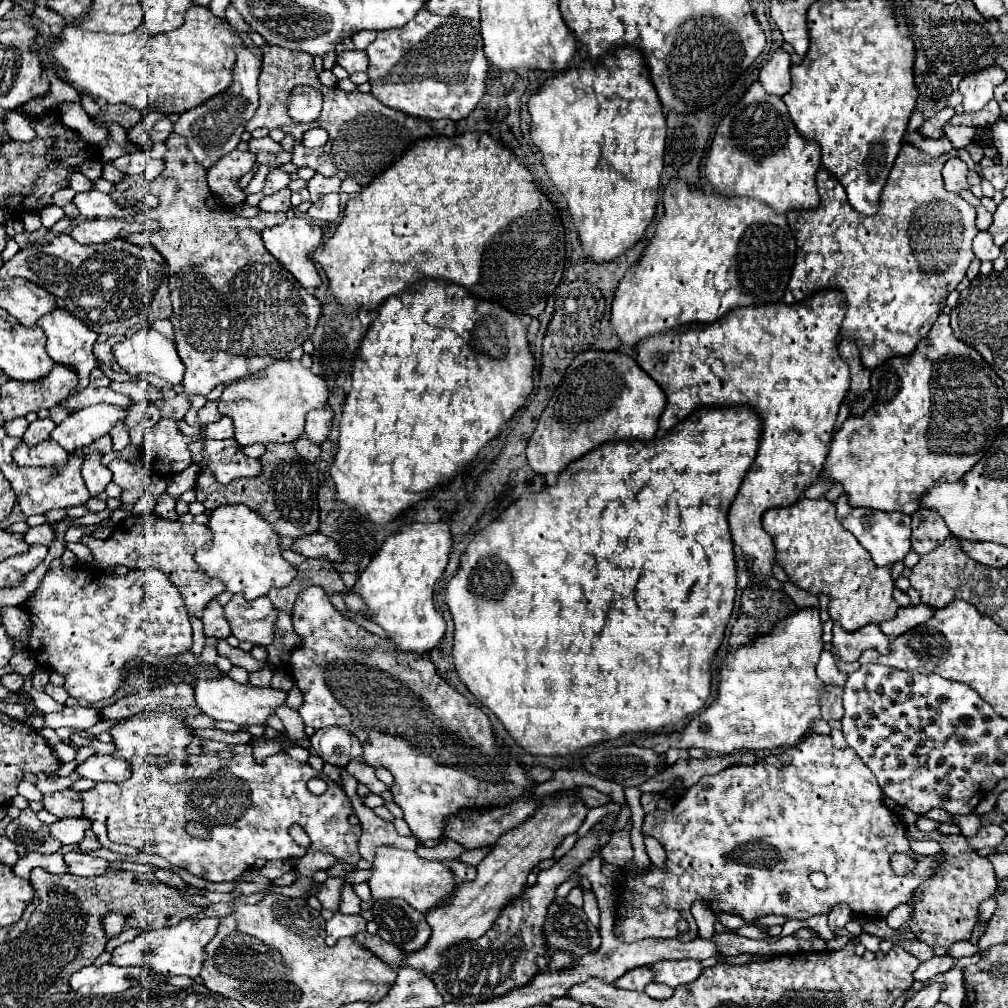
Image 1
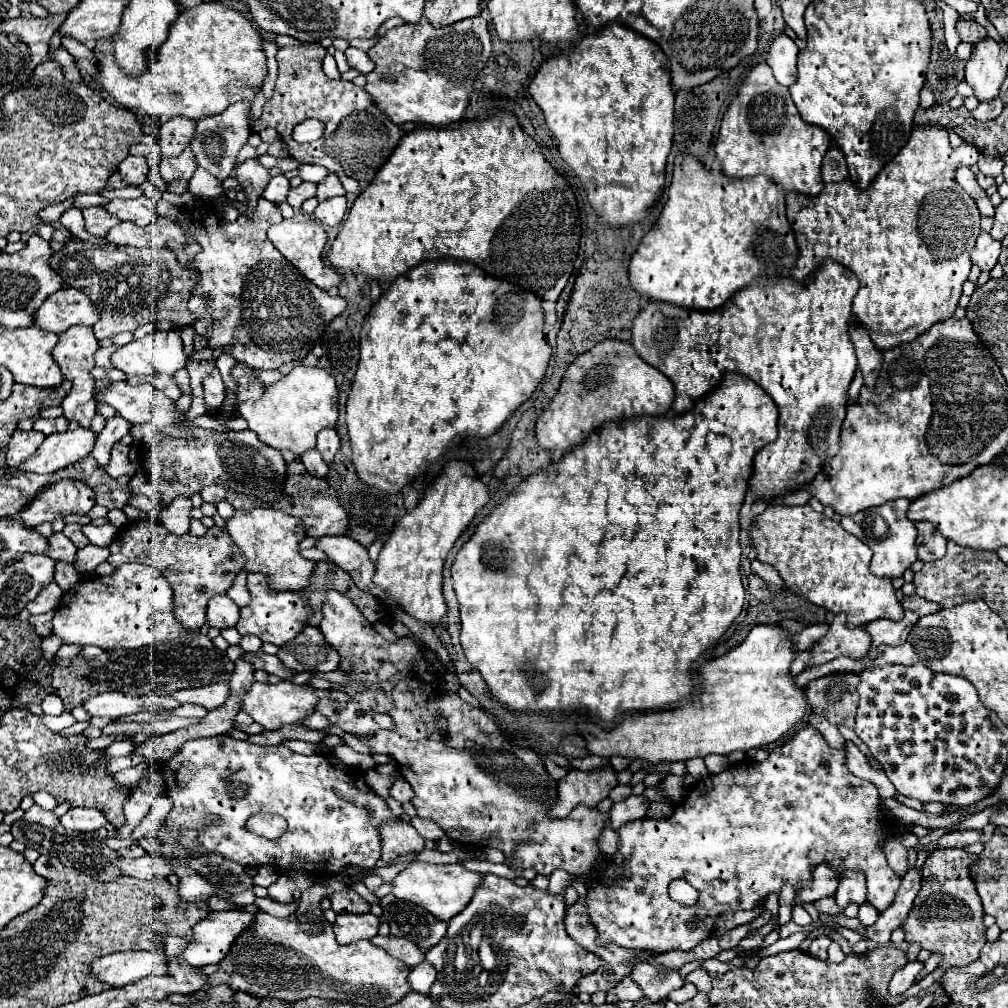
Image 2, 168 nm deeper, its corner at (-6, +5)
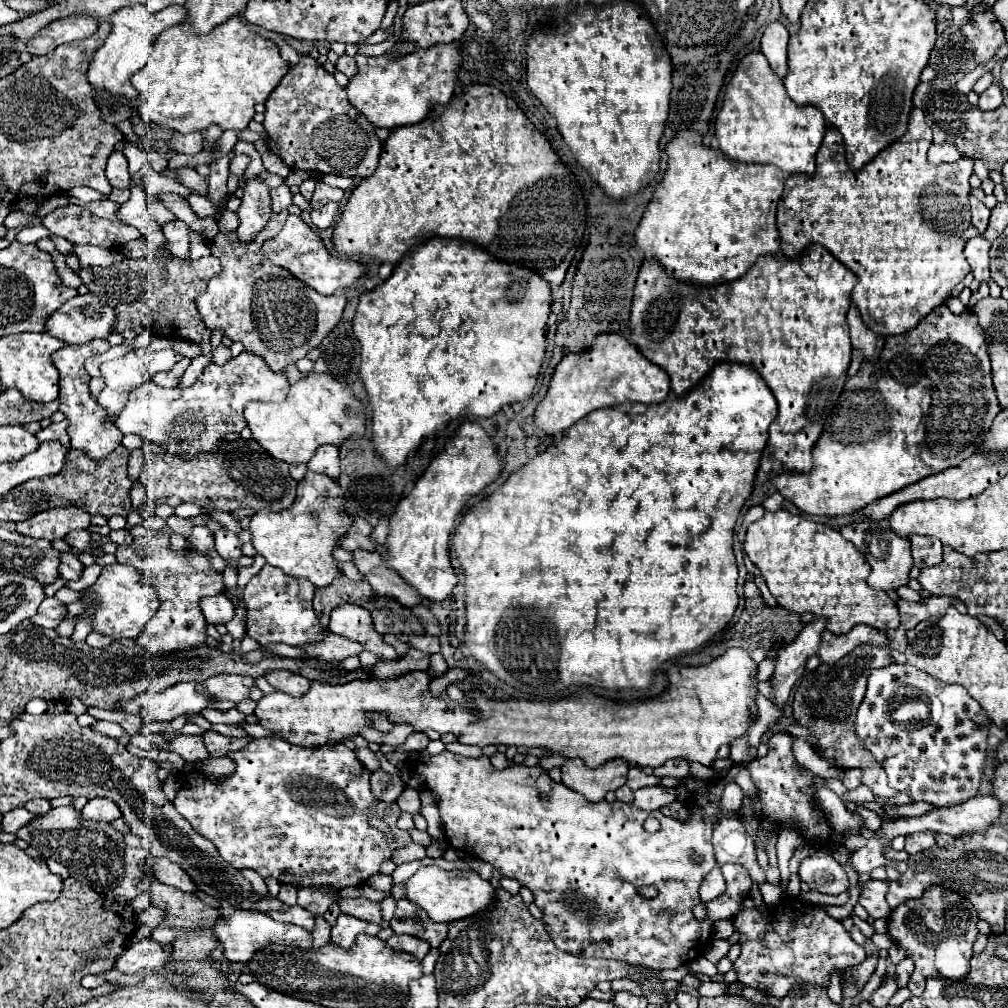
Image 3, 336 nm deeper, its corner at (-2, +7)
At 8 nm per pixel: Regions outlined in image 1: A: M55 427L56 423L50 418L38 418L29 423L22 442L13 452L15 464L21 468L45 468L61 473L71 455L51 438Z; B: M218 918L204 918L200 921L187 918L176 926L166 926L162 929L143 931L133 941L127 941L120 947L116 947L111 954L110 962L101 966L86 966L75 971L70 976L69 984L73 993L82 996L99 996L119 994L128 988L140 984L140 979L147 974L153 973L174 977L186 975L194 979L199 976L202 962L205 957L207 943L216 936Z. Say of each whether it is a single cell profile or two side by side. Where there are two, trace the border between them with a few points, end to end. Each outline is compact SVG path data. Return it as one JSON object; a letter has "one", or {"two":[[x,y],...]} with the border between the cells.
{"A":{"two":[[51,438],[47,438],[33,446],[22,442]]},"B":{"two":[[109,963],[127,966],[146,965],[152,972]]}}

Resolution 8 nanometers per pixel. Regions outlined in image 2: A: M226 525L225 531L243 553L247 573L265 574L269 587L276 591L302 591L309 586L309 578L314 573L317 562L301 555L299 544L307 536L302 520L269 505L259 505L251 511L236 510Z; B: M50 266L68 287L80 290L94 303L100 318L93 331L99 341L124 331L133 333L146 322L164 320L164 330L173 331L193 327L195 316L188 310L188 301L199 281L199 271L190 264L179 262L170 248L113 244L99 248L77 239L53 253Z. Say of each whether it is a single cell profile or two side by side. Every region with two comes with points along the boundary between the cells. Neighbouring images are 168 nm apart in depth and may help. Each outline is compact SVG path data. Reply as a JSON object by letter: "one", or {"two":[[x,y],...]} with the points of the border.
{"A":"one","B":"one"}

